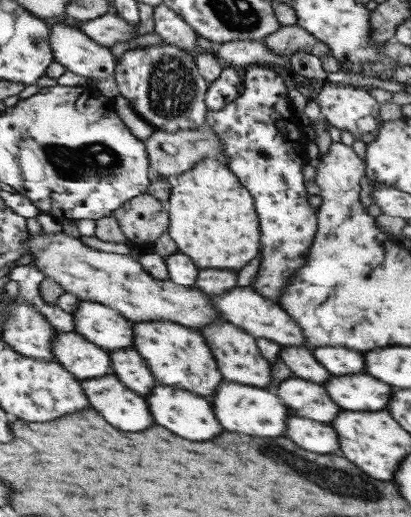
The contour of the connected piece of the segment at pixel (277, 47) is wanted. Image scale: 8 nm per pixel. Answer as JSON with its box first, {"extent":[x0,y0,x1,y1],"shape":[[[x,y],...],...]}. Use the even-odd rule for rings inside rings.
{"extent":[264,23,331,58],"shape":[[[297,23],[284,26],[278,32],[272,33],[264,39],[264,44],[275,54],[288,57],[298,51],[305,51],[319,58],[331,54],[331,47],[327,43]]]}

